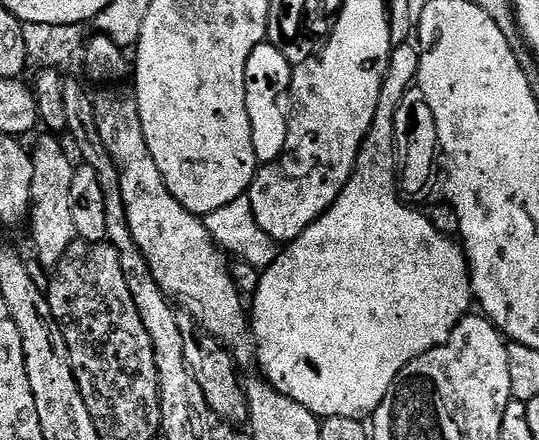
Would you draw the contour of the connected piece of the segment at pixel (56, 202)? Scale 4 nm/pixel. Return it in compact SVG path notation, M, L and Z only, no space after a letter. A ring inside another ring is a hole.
M44 132L32 148L32 163L34 177L31 181L32 208L30 223L32 222L32 240L36 246L36 256L46 270L53 270L59 264L66 248L77 241L77 228L70 209L70 185L75 170L57 135Z

